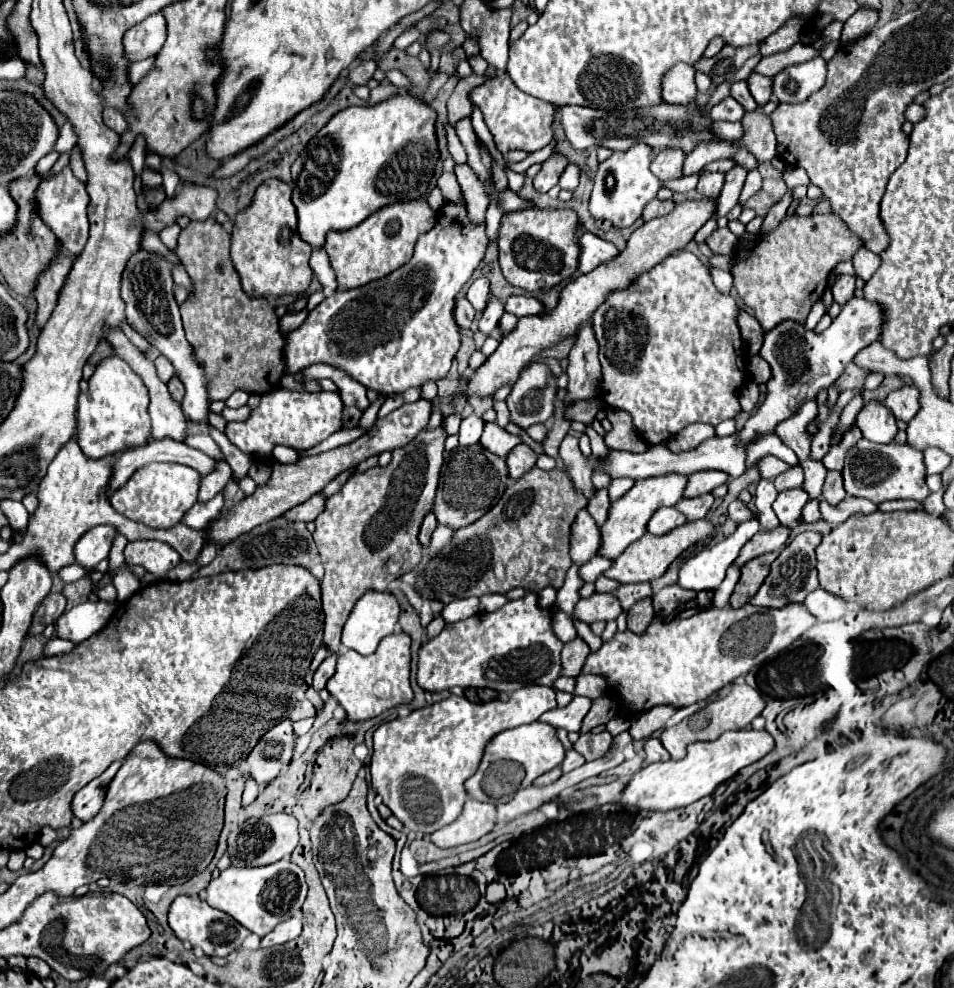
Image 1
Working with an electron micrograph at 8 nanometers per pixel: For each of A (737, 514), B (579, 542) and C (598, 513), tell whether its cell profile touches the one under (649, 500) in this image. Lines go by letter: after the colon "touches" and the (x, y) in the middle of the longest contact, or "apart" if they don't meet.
A: apart
B: touches (601, 538)
C: touches (607, 514)

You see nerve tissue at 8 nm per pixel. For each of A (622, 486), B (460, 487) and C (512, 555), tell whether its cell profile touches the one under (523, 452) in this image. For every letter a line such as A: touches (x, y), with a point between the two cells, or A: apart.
A: apart
B: touches (507, 469)
C: touches (523, 474)

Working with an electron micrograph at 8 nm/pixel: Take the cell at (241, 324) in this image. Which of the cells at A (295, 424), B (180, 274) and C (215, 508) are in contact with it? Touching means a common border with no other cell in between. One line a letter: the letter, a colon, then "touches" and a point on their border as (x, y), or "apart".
A: touches (271, 391)
B: touches (189, 277)
C: apart

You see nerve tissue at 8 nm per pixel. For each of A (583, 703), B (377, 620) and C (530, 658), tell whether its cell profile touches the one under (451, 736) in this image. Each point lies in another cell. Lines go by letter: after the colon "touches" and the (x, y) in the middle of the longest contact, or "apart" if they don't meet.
A: touches (546, 711)
B: apart
C: touches (530, 685)

